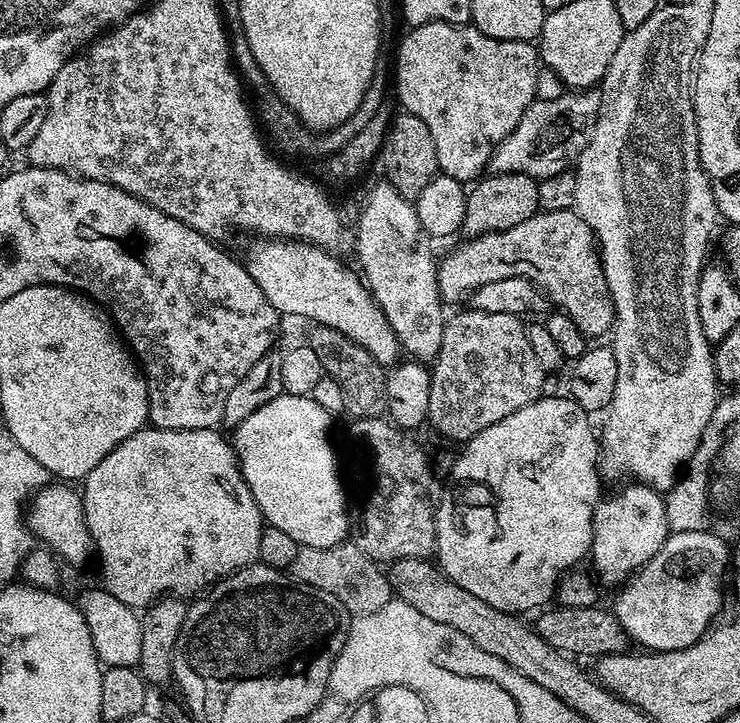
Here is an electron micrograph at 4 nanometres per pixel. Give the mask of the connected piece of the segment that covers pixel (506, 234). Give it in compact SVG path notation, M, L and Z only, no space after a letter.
M537 210L526 222L518 222L518 226L510 226L510 230L491 232L485 236L473 236L463 241L465 244L457 246L453 252L448 252L439 261L436 269L438 282L458 282L458 278L468 278L468 268L476 266L542 266L542 282L546 290L558 294L558 302L555 307L566 313L582 330L585 338L592 336L607 337L612 330L612 321L615 320L614 306L610 298L610 290L606 286L606 274L602 270L600 261L600 249L596 247L596 238L593 236L590 226L576 213L575 210L554 210L546 212Z

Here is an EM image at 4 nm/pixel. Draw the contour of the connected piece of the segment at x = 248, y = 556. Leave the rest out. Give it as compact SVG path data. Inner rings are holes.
M145 426L139 428L126 442L114 446L94 470L84 477L82 481L82 499L84 502L84 517L88 533L92 536L95 555L100 555L100 572L104 575L102 587L118 602L126 602L126 606L137 610L147 609L157 603L161 598L192 598L203 593L205 589L224 579L231 572L239 568L247 568L249 564L255 564L258 560L258 542L262 538L266 521L260 515L260 508L254 502L252 491L244 481L244 475L240 472L240 466L236 458L236 449L231 443L228 444L219 436L216 428L199 428L198 430L166 430Z

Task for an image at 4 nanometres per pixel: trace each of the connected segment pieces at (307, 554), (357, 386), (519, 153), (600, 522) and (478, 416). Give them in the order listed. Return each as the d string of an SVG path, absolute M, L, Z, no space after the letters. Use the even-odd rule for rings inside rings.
M346 540L343 544L326 548L302 546L288 570L297 583L333 594L350 616L358 617L380 610L394 598L387 573L379 568L381 567L369 559L357 543Z
M311 323L307 328L305 341L314 351L326 376L338 383L342 389L344 412L355 419L378 416L385 411L385 382L387 375L383 365L377 363L369 352L346 339L341 332L321 324Z
M568 90L565 96L553 100L537 98L522 114L522 122L492 151L493 173L526 174L543 178L559 172L567 172L580 159L594 130L594 122L600 109L600 93L596 90Z
M628 482L621 488L621 492L605 495L596 505L592 523L590 568L601 585L623 585L658 554L670 535L665 497L657 489L639 482Z
M473 308L449 319L443 332L443 344L439 347L434 363L431 365L429 425L433 425L440 435L467 443L487 426L508 417L515 410L539 400L545 391L546 374L537 365L534 350L530 347L528 331L523 319L510 314L487 314Z

